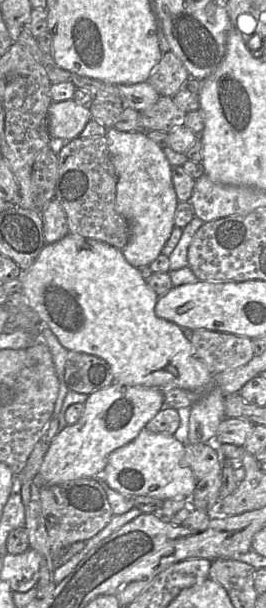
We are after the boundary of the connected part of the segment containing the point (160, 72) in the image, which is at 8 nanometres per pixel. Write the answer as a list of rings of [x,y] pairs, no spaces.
[[[166,52],[151,73],[147,82],[160,94],[160,96],[172,97],[186,83],[190,74],[173,53]]]

